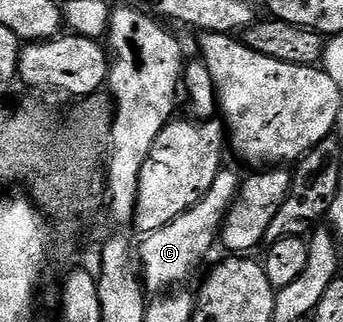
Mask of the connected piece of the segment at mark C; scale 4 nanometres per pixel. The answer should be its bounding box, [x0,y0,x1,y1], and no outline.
[138,167,242,291]

